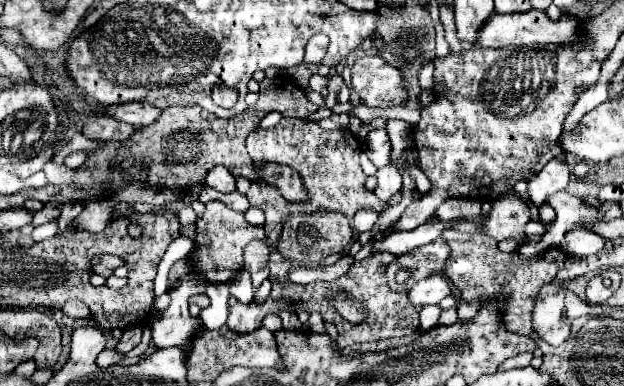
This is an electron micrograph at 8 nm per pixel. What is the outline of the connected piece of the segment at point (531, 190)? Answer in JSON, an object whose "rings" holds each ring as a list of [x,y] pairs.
{"rings":[[[552,158],[534,178],[528,180],[528,190],[526,190],[524,196],[518,194],[512,188],[512,190],[506,190],[506,192],[492,194],[490,200],[502,198],[502,196],[518,196],[518,198],[530,200],[534,204],[542,204],[548,194],[554,194],[558,190],[564,190],[568,186],[568,182],[570,182],[570,164],[566,160]]]}

